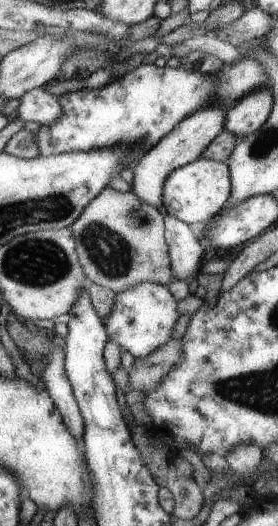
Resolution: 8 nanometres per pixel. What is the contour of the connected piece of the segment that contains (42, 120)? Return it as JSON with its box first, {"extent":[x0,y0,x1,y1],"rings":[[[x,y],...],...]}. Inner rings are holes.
{"extent":[17,87,62,126],"rings":[[[44,87],[36,88],[22,96],[17,110],[17,118],[23,122],[34,122],[40,126],[48,126],[50,122],[62,116],[62,106],[57,96],[50,94]]]}

